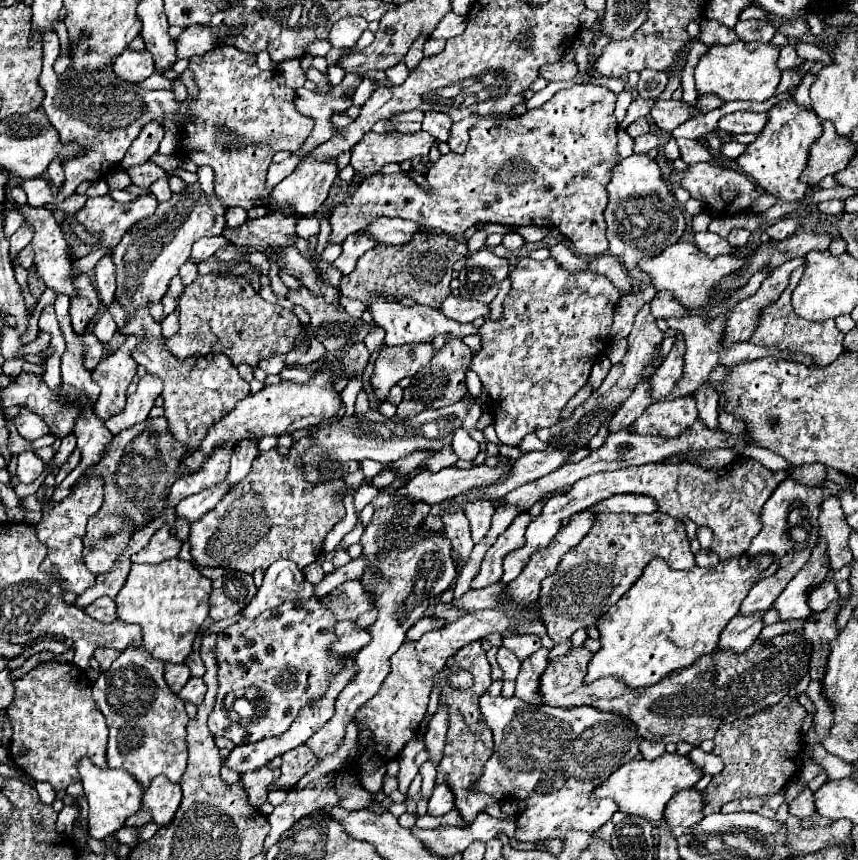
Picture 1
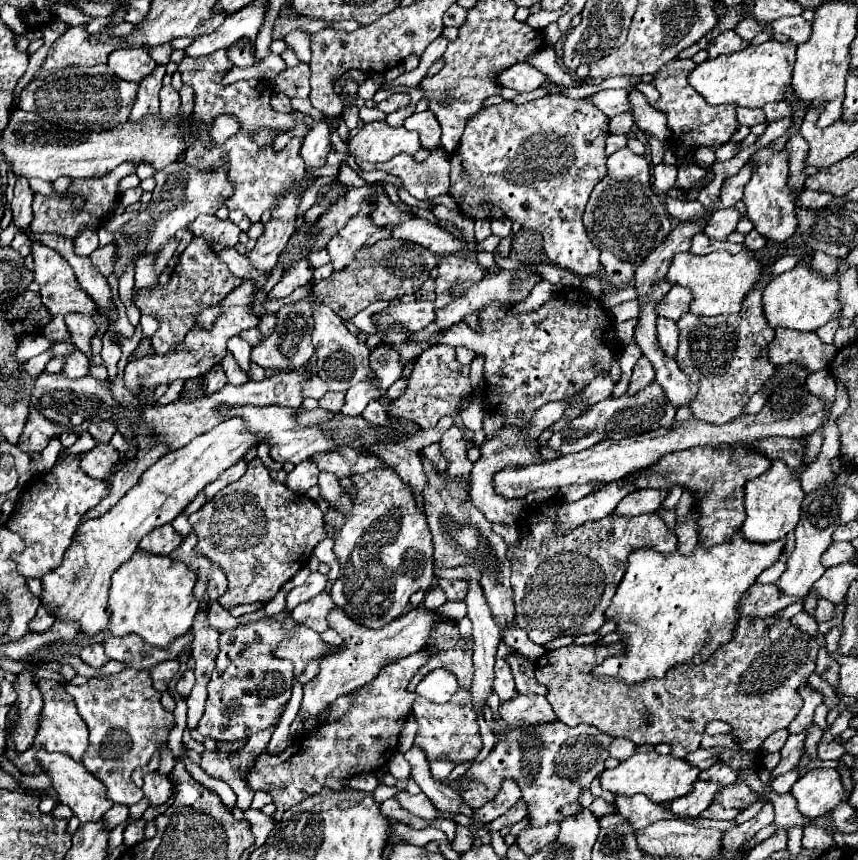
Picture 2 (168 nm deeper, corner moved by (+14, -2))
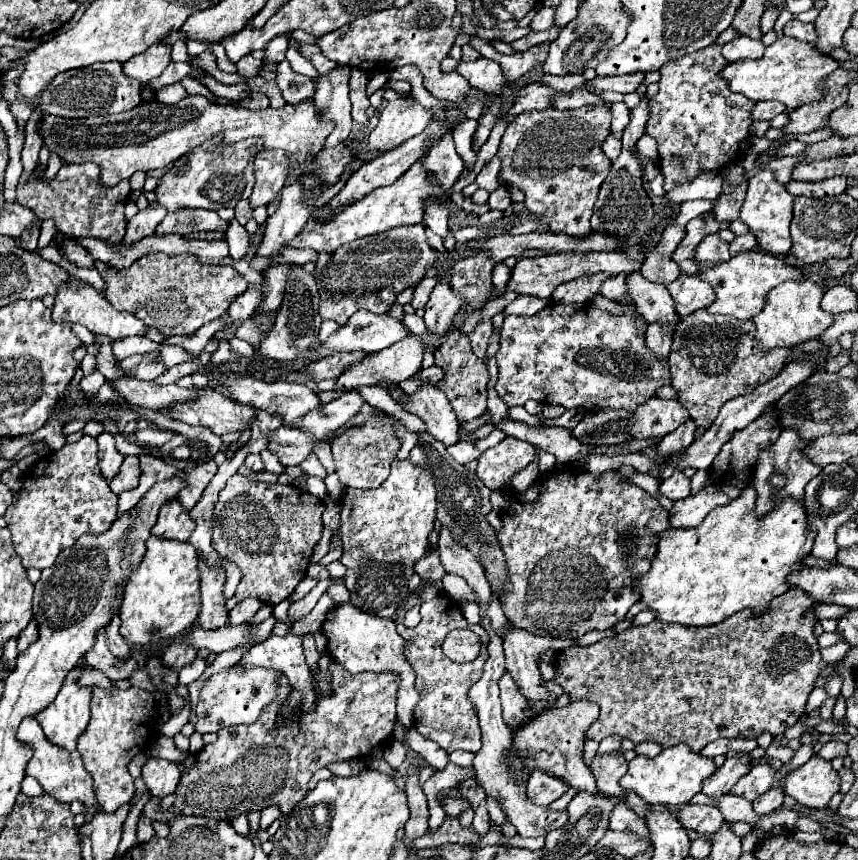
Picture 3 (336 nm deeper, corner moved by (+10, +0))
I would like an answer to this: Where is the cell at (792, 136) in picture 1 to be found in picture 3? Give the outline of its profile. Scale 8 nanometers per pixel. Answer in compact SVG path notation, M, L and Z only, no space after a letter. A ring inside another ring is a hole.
M763 170L749 180L747 198L745 198L745 204L741 208L739 220L749 224L751 232L755 234L759 246L765 252L771 252L771 254L787 254L789 252L789 248L791 248L789 226L791 226L791 220L793 220L793 198L795 196L789 194L785 190L785 186L775 180L773 170Z

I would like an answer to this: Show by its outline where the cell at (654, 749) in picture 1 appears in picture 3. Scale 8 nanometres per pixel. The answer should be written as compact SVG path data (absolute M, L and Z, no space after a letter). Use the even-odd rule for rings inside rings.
M615 734L609 736L609 738L605 738L605 740L601 740L597 754L615 754L615 752L621 750L621 742L623 742L623 738L615 736Z

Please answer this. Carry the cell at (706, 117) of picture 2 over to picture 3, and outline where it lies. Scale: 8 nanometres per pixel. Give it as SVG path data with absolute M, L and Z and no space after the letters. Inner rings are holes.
M707 46L705 50L697 50L693 54L685 54L673 62L667 62L659 74L659 94L649 98L649 120L647 134L657 140L659 146L659 162L661 172L665 176L665 192L673 190L677 184L693 180L697 174L705 170L721 170L727 162L731 162L739 150L739 142L749 136L751 114L749 110L755 102L749 102L743 94L733 94L717 74L721 66L727 66L727 60L721 56L721 46Z

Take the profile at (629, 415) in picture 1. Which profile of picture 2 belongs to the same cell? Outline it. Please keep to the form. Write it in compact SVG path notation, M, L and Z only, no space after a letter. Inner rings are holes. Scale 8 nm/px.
M641 356L633 368L633 376L629 382L629 394L635 394L639 390L643 390L647 384L651 384L655 380L655 372L653 366L649 364L649 360L645 360L645 356Z

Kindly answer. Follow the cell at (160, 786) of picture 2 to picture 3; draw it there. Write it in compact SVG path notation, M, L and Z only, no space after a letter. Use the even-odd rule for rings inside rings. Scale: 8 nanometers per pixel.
M149 758L143 766L143 780L151 792L151 796L163 798L167 794L173 794L177 790L181 772L179 766L167 760Z

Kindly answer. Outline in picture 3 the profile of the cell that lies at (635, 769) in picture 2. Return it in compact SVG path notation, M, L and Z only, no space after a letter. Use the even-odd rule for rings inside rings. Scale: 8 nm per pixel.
M677 744L673 748L665 748L659 756L635 756L629 762L627 774L621 778L621 788L633 790L637 796L647 800L649 804L687 804L699 790L701 782L715 772L715 764L711 758L695 754L685 744Z

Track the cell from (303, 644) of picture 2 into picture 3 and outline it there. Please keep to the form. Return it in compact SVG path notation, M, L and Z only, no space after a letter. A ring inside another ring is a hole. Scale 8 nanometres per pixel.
M289 626L289 632L285 636L275 636L271 634L265 642L253 646L249 652L243 654L241 658L241 664L245 668L253 668L253 666L265 666L265 668L275 668L275 670L281 670L287 678L289 678L289 684L297 690L303 692L303 702L301 702L301 708L305 710L315 710L315 690L313 690L313 676L305 676L305 656L303 656L303 640L305 636L303 634L293 634L291 630L293 626Z

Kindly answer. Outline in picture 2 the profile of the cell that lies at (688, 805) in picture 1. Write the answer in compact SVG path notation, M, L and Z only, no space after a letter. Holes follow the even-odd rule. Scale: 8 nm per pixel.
M697 780L693 784L693 792L683 796L683 798L677 798L669 804L669 810L673 814L681 814L681 816L687 816L687 818L697 818L703 810L707 810L713 800L715 800L715 794L721 790L721 784L719 782L711 782L711 780Z

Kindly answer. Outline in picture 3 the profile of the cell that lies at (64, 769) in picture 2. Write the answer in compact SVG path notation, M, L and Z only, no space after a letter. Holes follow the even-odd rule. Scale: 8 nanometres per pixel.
M25 718L25 720L21 722L19 732L17 732L17 738L19 738L21 742L27 742L27 744L33 746L33 758L29 760L29 764L27 764L27 768L25 768L25 774L27 774L27 776L33 776L35 780L39 780L39 784L45 788L45 792L47 792L49 796L53 796L53 798L57 798L59 802L65 802L65 804L71 804L73 800L79 800L79 802L83 802L85 806L95 808L97 812L101 810L101 804L97 802L97 796L95 796L93 778L91 778L91 774L85 770L83 760L81 760L81 756L79 756L77 750L75 750L75 752L69 752L69 750L65 750L65 748L59 748L59 746L51 744L51 742L45 738L45 734L43 734L43 730L41 730L41 726L39 726L39 722L37 722L35 718Z

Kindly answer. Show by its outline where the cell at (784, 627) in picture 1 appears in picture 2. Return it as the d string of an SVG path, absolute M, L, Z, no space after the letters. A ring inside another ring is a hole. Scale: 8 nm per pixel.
M806 611L796 614L791 618L791 622L798 626L801 631L806 632L812 637L819 633L817 622L814 620L813 616Z

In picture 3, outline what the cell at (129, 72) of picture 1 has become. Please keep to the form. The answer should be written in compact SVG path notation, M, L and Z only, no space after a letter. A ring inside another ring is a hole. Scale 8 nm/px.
M151 46L149 50L129 58L123 64L123 74L139 80L141 84L147 84L151 78L157 78L167 68L167 64L171 62L169 54L171 46Z

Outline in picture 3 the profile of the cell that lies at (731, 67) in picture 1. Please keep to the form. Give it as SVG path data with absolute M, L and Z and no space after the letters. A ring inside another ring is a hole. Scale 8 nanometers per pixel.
M785 36L773 42L771 46L767 46L765 56L759 60L741 60L741 62L727 64L719 72L719 78L723 78L733 92L743 94L749 100L755 98L753 102L777 100L785 104L789 110L795 110L803 104L809 104L821 98L821 94L817 92L817 82L829 76L837 68L839 68L839 62L833 60L831 56L817 54L817 50L813 50L813 44Z

